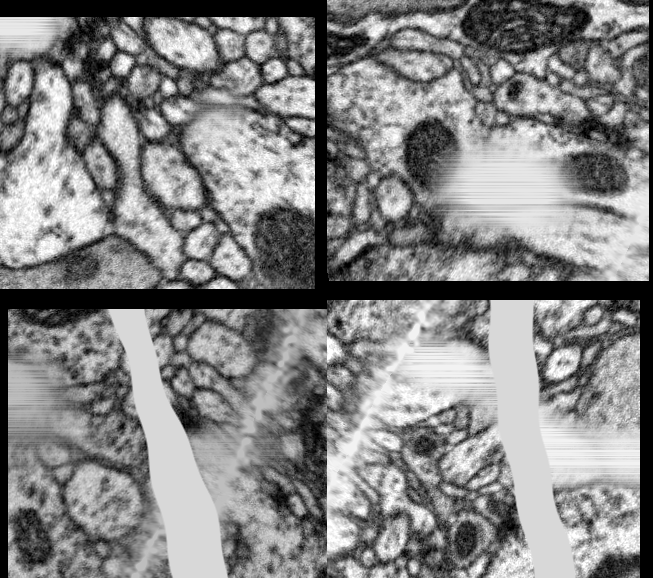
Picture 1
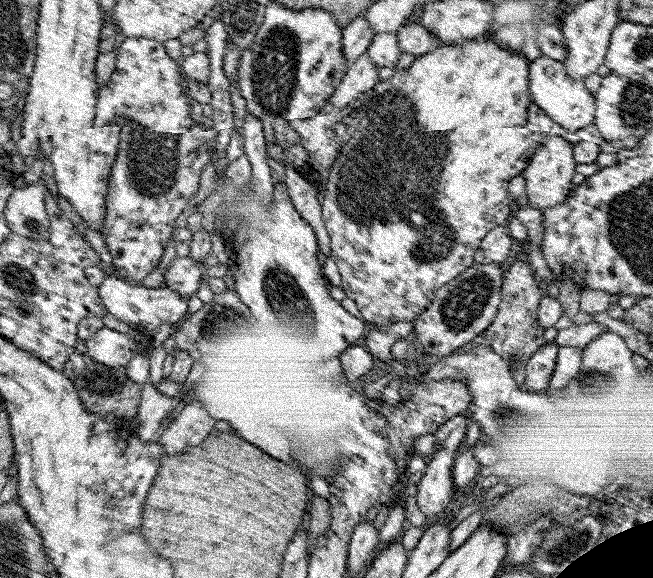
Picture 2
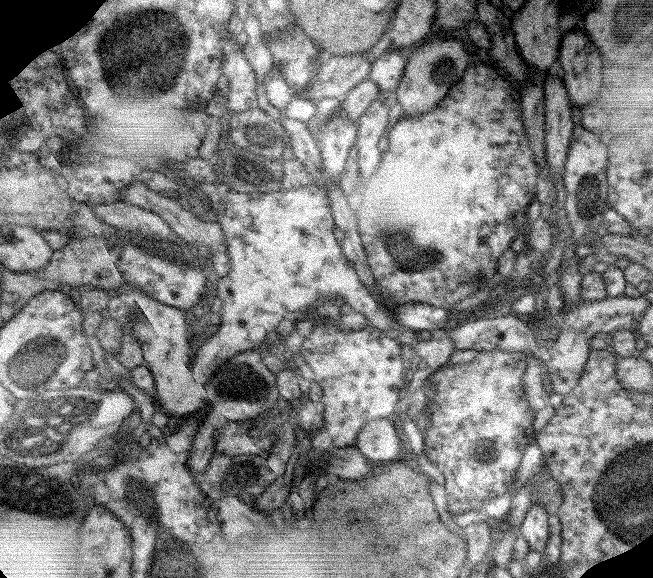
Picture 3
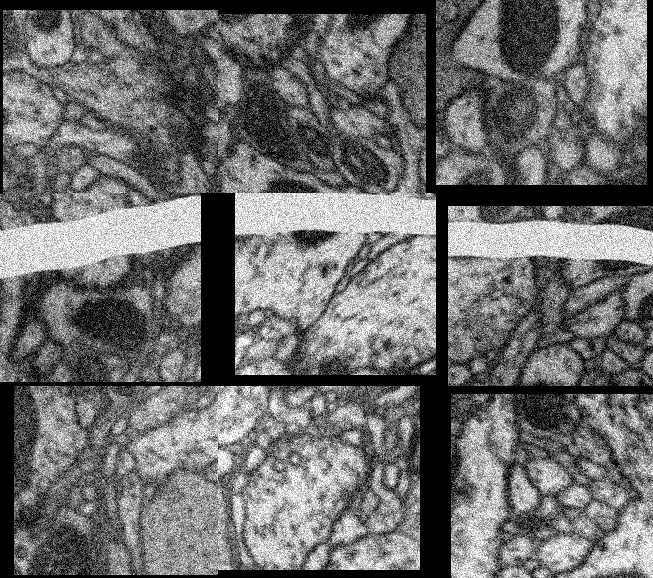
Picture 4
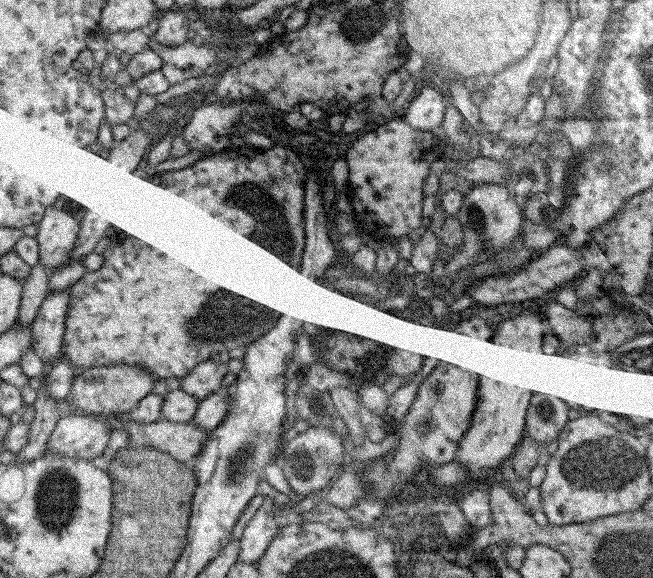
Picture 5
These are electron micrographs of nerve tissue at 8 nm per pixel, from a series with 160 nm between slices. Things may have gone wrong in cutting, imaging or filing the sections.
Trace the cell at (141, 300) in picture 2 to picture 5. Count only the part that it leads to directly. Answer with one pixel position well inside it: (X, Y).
(572, 329)

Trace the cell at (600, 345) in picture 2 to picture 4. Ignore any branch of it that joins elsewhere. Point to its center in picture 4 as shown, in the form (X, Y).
(562, 553)

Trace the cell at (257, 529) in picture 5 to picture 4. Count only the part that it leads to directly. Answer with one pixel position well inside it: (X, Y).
(288, 86)

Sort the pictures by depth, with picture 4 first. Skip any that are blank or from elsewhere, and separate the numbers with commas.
4, 3, 5, 1, 2

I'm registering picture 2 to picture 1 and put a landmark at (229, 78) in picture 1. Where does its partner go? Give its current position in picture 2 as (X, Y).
(544, 120)

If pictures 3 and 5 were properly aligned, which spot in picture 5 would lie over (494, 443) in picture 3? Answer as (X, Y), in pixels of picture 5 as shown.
(340, 25)

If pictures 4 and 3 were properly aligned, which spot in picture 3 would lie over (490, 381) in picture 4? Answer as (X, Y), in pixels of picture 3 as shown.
(546, 223)

